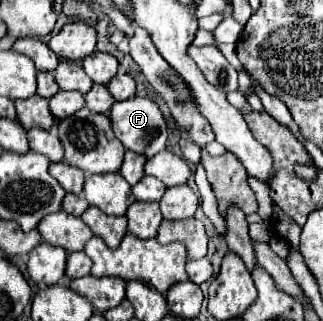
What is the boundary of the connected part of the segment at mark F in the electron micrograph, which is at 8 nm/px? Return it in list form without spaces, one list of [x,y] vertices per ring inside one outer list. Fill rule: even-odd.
[[[132,96],[114,102],[110,120],[116,138],[126,150],[152,158],[166,148],[166,120],[154,100]]]

